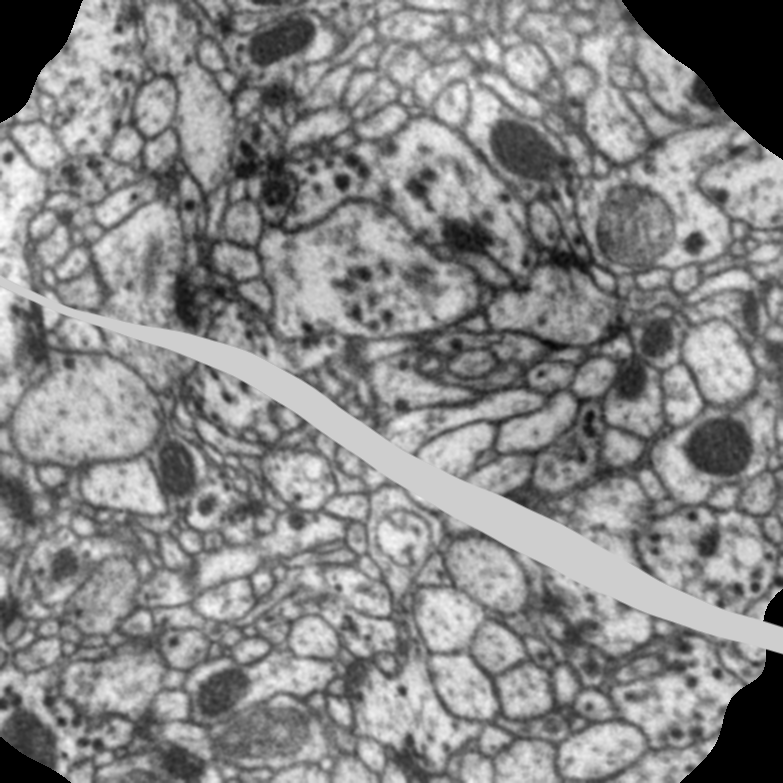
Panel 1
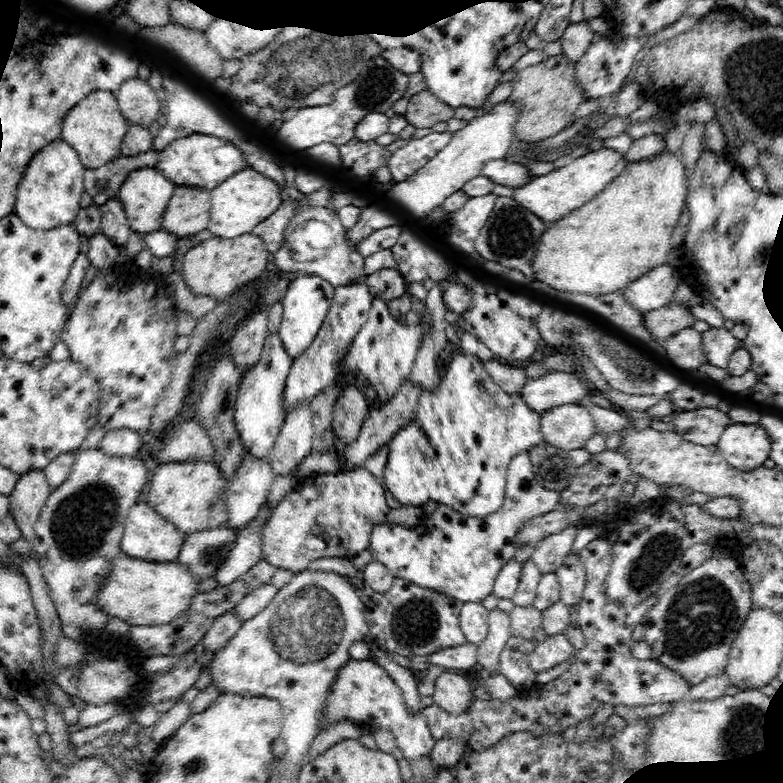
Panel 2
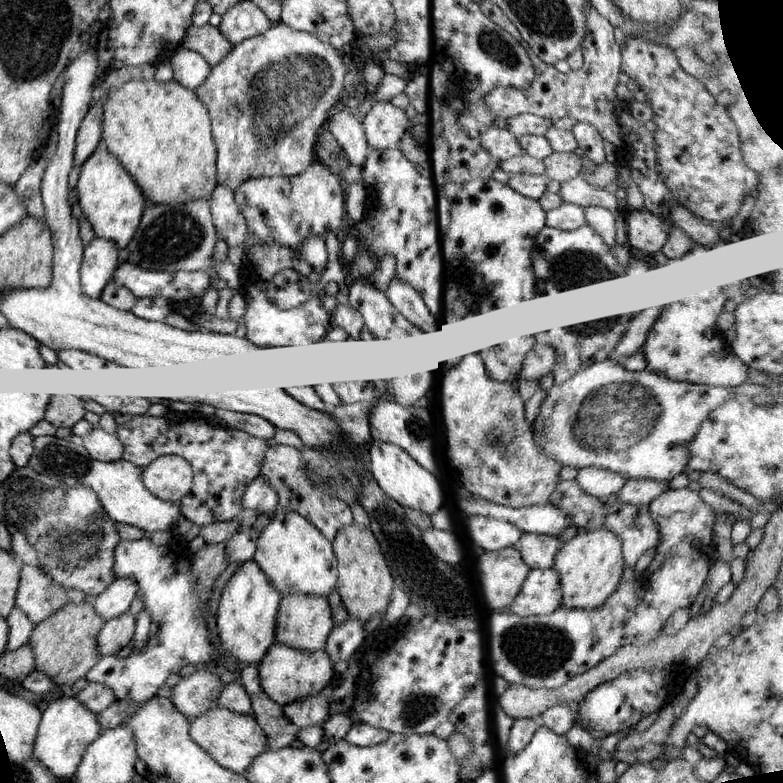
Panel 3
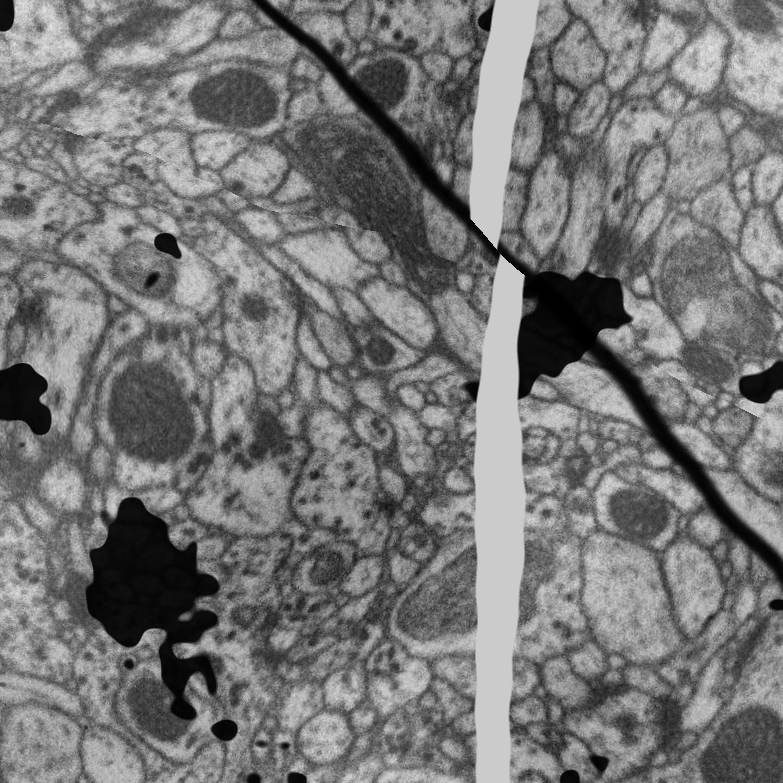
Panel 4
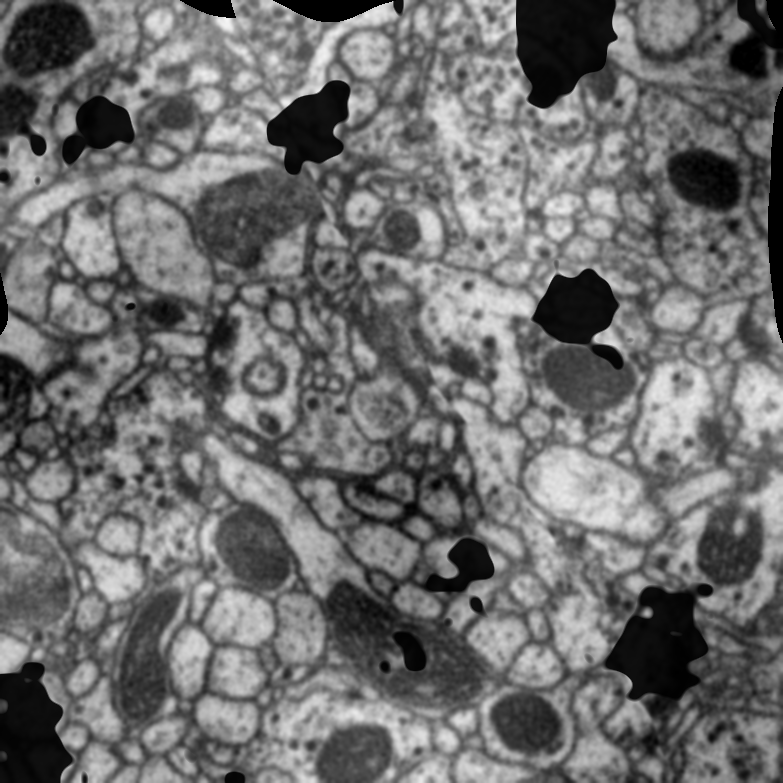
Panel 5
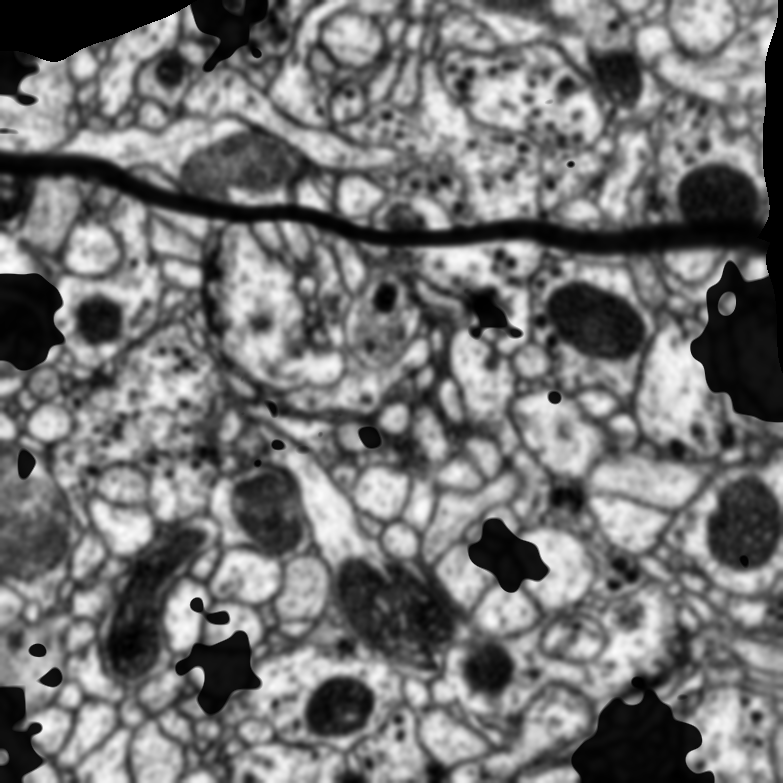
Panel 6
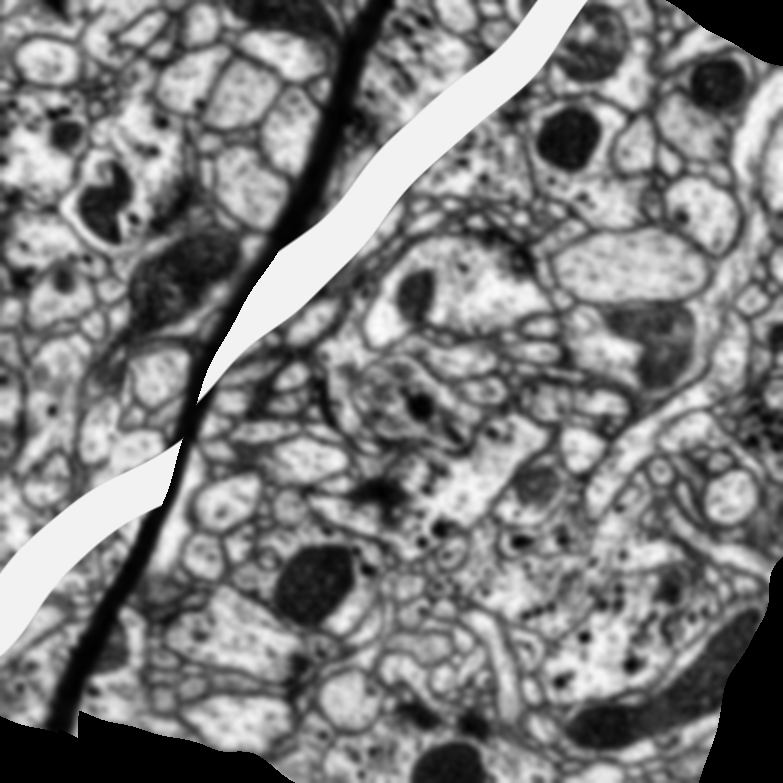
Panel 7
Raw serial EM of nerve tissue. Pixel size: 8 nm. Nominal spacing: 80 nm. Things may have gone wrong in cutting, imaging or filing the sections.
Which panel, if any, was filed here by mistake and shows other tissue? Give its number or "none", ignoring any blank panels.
none

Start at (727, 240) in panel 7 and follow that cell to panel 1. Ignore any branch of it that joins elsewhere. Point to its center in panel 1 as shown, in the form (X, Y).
(138, 488)

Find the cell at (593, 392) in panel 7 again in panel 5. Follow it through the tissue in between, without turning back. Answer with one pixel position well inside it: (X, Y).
(328, 234)

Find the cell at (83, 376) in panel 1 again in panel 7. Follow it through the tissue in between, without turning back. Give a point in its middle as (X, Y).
(654, 266)

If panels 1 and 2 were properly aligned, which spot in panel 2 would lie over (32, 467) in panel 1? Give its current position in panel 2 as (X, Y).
(667, 133)

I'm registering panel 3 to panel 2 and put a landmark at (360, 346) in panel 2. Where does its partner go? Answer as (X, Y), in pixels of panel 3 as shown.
(406, 404)

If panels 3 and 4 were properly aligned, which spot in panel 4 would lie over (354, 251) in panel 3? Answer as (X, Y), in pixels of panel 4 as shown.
(415, 468)

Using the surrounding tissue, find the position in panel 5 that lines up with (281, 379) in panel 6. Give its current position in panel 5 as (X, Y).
(277, 432)

